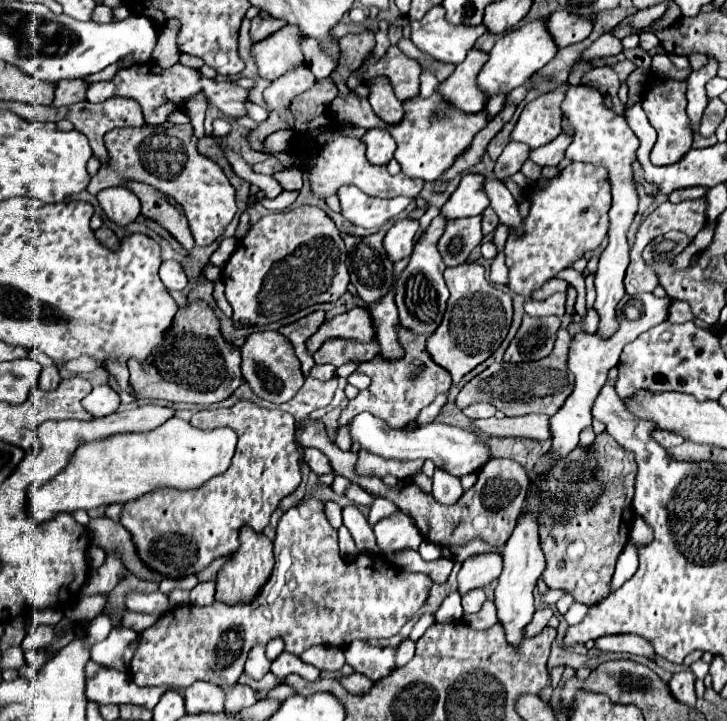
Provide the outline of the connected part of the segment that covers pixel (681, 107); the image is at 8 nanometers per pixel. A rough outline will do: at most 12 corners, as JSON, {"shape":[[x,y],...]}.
{"shape":[[646,83],[642,109],[658,131],[654,165],[690,151],[686,83]]}

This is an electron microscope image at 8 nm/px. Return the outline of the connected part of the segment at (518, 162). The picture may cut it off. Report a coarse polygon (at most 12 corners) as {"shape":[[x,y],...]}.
{"shape":[[510,141],[496,161],[494,175],[504,181],[518,173],[530,147]]}

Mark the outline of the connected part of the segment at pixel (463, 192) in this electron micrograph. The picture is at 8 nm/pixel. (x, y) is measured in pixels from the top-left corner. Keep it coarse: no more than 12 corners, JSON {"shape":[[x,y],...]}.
{"shape":[[468,173],[442,207],[446,219],[480,215],[490,205],[484,175]]}

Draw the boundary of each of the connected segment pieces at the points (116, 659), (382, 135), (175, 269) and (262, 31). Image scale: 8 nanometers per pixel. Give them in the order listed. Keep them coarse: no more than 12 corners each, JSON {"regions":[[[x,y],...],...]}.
{"regions":[[[114,627],[90,659],[126,673],[140,633]],[[368,129],[362,137],[372,165],[386,165],[396,151],[388,129]],[[162,261],[166,289],[184,289],[186,273],[178,261]],[[252,19],[250,35],[262,41],[282,29],[286,21],[280,19]]]}

